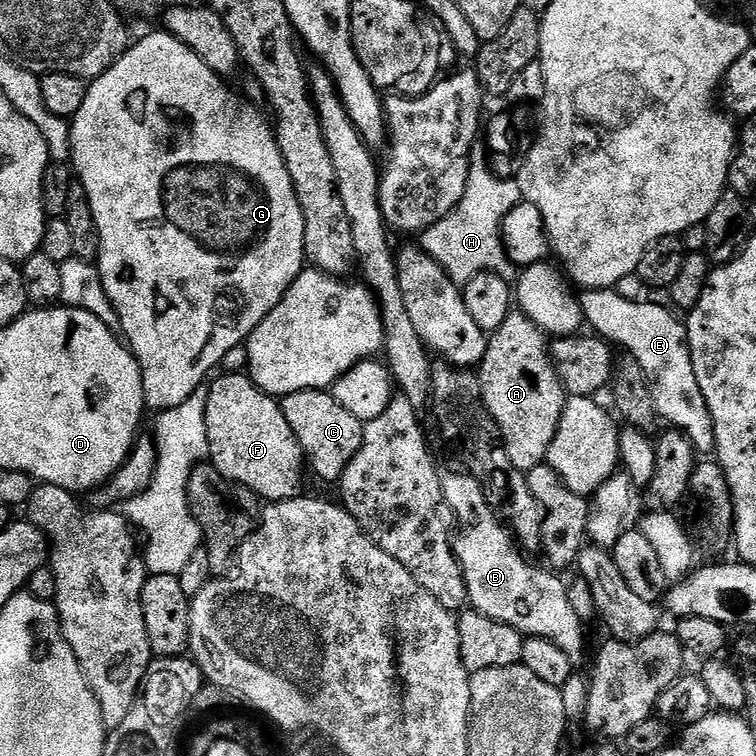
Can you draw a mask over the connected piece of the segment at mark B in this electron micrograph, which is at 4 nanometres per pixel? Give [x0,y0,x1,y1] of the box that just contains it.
[442,472,586,666]

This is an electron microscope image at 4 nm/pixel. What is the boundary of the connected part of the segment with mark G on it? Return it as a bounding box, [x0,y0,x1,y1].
[70,30,306,414]

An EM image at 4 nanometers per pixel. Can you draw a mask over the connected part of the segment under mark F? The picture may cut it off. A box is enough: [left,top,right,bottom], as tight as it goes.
[206,372,306,501]

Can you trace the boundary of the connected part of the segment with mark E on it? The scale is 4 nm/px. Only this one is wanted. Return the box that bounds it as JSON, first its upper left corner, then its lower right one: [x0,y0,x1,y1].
[579,288,714,453]

